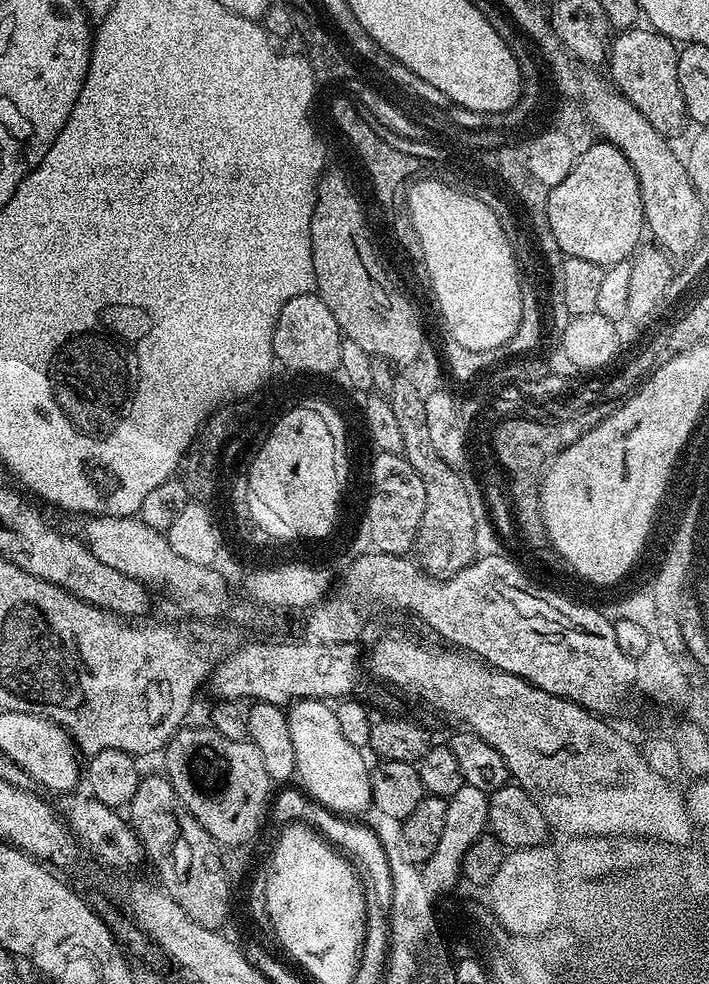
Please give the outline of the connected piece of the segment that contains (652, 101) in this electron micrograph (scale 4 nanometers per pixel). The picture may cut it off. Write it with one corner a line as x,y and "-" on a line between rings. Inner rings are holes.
640,27
619,31
613,37
606,61
606,68
610,70
609,79
613,87
643,114
654,129
664,137
672,138
688,122
685,96
677,76
679,49
675,41
656,29

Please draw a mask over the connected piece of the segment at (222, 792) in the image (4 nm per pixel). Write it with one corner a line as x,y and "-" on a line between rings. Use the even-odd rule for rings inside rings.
210,726
188,727
181,727
179,732
175,732
162,752
163,771
167,780
172,783
180,807
193,815
219,844
223,840
228,840
231,844
237,841
250,842
248,836
256,840
266,824
266,817
270,812
270,797
274,792
274,782
266,774
266,765
262,762
262,754
258,754
258,746
254,746
249,739
234,741
224,737
222,733
212,735

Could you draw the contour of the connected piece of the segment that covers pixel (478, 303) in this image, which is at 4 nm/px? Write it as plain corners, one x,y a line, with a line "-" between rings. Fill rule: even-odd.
439,184
411,189
406,203
414,230
418,230
418,242
422,242
422,267
428,271
432,292
444,319
445,333
459,345
476,352
503,348
518,330
519,319
522,318
522,298
516,296
512,256
508,256
508,244
504,244
504,236
500,236
500,228
496,228
492,212
488,212
484,204
476,204
476,200
468,200
468,196
458,198
456,192
440,189

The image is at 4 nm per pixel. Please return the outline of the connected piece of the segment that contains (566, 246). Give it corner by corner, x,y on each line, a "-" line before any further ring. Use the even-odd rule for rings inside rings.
607,142
593,143
577,158
566,178
550,190
547,212
561,250
595,264
611,266
628,260
646,232
638,178
622,150

